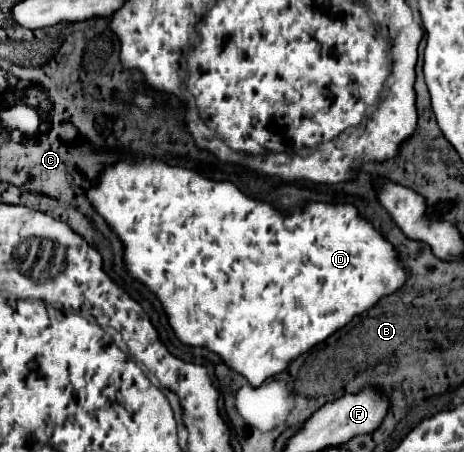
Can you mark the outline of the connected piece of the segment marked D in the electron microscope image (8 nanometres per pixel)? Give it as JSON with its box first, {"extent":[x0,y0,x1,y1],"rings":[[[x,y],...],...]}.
{"extent":[86,157,410,387],"rings":[[[144,157],[140,161],[122,159],[122,161],[116,161],[114,165],[106,165],[102,169],[102,173],[98,175],[96,187],[90,187],[86,191],[86,197],[88,197],[90,205],[106,219],[110,229],[122,241],[124,267],[126,267],[128,275],[134,277],[136,281],[140,281],[142,285],[146,285],[160,299],[176,337],[184,345],[206,347],[208,351],[220,355],[222,361],[226,361],[226,365],[234,373],[246,377],[250,381],[250,385],[254,385],[254,387],[258,387],[266,379],[282,373],[288,363],[298,359],[298,355],[306,353],[316,343],[322,343],[324,339],[334,335],[338,329],[342,329],[346,323],[350,323],[354,319],[354,315],[364,313],[364,309],[370,309],[382,297],[396,293],[410,277],[408,267],[402,263],[402,259],[398,255],[398,249],[372,225],[372,221],[360,217],[358,209],[348,203],[332,205],[332,203],[320,203],[320,201],[306,201],[298,211],[284,213],[266,201],[248,197],[230,181],[212,181],[192,169],[172,167],[172,165],[166,165],[164,161],[152,159],[152,157]]]}

